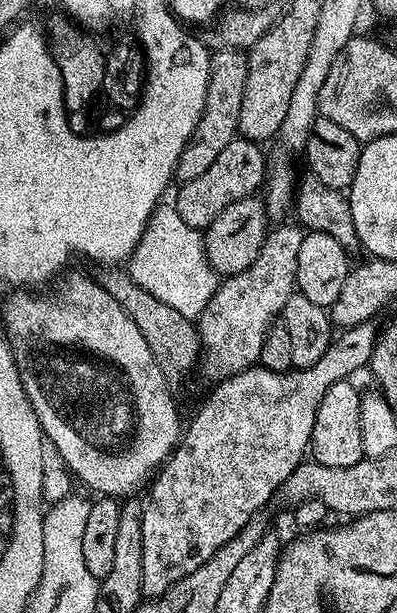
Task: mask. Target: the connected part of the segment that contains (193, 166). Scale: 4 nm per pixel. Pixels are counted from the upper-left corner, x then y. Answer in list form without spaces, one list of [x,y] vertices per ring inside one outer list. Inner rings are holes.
[[[221,45],[219,49],[213,49],[210,54],[210,80],[206,88],[206,104],[198,120],[198,128],[194,128],[192,141],[188,143],[176,165],[175,177],[181,183],[194,180],[194,176],[202,176],[202,172],[206,172],[206,168],[214,164],[214,160],[226,148],[226,144],[230,144],[238,137],[248,71],[248,55],[243,49],[234,46]]]

